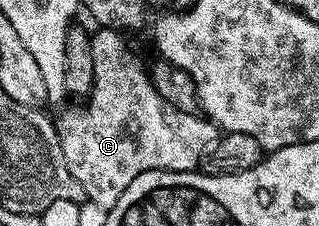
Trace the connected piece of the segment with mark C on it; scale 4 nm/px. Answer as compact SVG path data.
M97 28L92 33L92 50L94 51L94 87L87 99L83 102L84 109L68 109L61 115L60 121L58 117L58 132L60 134L60 146L62 147L62 155L66 159L66 167L70 171L70 175L74 175L74 179L78 179L78 183L84 188L85 198L94 203L98 203L104 209L109 210L118 203L118 199L122 195L122 191L126 191L126 187L130 187L130 183L134 183L134 179L138 179L138 175L142 175L146 171L174 171L175 173L191 173L207 158L212 151L212 146L218 140L218 130L211 121L203 116L197 115L195 112L187 113L178 107L174 107L170 103L166 103L166 99L162 97L160 92L154 87L149 70L140 66L140 61L134 54L128 50L128 45L124 42L125 34L115 29Z

